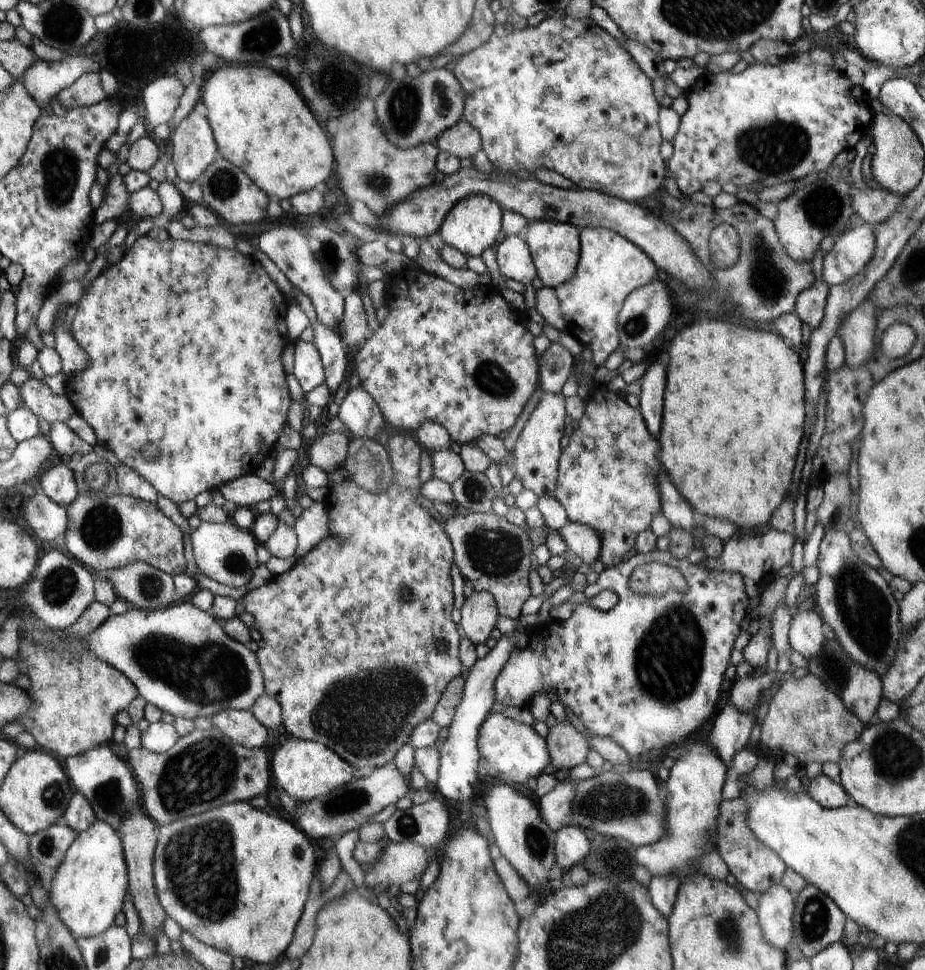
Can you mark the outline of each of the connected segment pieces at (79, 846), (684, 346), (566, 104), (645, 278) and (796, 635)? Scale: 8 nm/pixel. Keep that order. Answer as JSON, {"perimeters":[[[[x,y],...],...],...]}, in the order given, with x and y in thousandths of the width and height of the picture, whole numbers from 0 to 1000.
{"perimeters":[[[[105,843],[97,854],[82,861],[67,891],[58,897],[52,915],[57,939],[81,969],[107,964],[123,954],[123,946],[132,940],[139,920],[137,891],[129,860],[115,846]]],[[[763,330],[757,334],[750,334],[746,340],[737,340],[737,351],[726,351],[724,357],[724,375],[720,386],[720,404],[718,406],[718,433],[714,443],[714,474],[720,482],[720,489],[724,491],[731,505],[742,513],[742,518],[755,526],[754,532],[772,532],[778,536],[785,536],[789,540],[796,540],[801,546],[808,547],[819,544],[832,536],[835,529],[850,513],[852,503],[856,499],[856,487],[861,468],[868,454],[868,441],[870,436],[870,412],[869,412],[869,382],[868,365],[861,363],[842,345],[824,342],[824,340],[811,340],[798,334],[781,332],[781,330]]],[[[594,14],[582,19],[576,26],[556,31],[550,26],[538,24],[525,45],[503,55],[498,62],[493,63],[490,77],[503,95],[499,123],[518,136],[521,143],[520,154],[526,159],[528,165],[545,175],[557,178],[571,175],[575,179],[588,172],[616,185],[625,195],[649,197],[684,209],[706,202],[722,181],[720,166],[715,160],[717,142],[712,135],[712,105],[706,96],[706,85],[669,42],[644,26],[638,18],[619,20],[612,15],[603,19],[600,14]]],[[[634,234],[626,236],[627,264],[621,285],[599,299],[603,306],[613,340],[632,358],[639,360],[644,379],[653,377],[655,370],[664,360],[670,357],[667,339],[667,326],[677,306],[689,297],[710,289],[711,276],[703,265],[694,260],[690,253],[671,241],[653,234]]],[[[868,625],[868,629],[859,628],[856,636],[853,647],[855,668],[874,680],[886,676],[894,660],[891,654],[893,643],[888,635],[883,633],[882,629],[877,630]]]]}

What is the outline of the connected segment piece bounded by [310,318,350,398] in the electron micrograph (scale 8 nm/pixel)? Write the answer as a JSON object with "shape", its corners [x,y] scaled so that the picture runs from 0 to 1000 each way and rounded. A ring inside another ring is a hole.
{"shape":[[[342,329],[335,336],[339,343],[338,356],[342,358],[342,361],[345,363],[346,369],[348,370],[352,394],[357,406],[360,410],[360,404],[365,402],[370,392],[374,389],[375,376],[378,376],[376,372],[376,361],[371,356],[371,351],[369,346],[362,341],[359,340],[356,336],[352,336],[346,329]]]}

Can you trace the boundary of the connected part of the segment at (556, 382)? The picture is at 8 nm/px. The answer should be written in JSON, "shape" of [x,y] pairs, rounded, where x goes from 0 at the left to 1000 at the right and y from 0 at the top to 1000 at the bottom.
{"shape":[[[597,354],[583,369],[583,394],[590,404],[608,407],[609,396],[614,392],[621,369],[605,354]]]}

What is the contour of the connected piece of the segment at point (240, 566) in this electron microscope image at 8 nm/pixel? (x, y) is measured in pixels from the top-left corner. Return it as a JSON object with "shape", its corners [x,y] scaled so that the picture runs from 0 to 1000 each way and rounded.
{"shape":[[[252,538],[218,539],[216,543],[208,544],[204,556],[215,590],[238,602],[255,606],[266,604],[272,596],[272,590],[280,584],[277,566],[281,561],[270,545],[259,544]]]}

